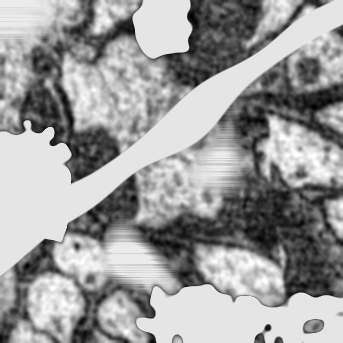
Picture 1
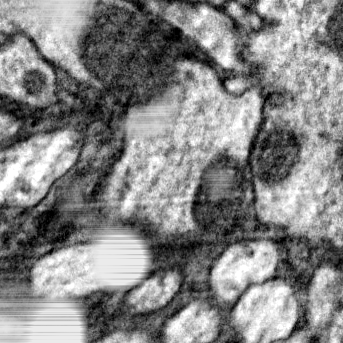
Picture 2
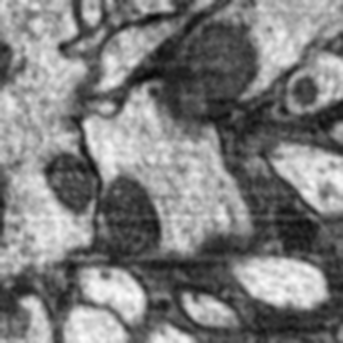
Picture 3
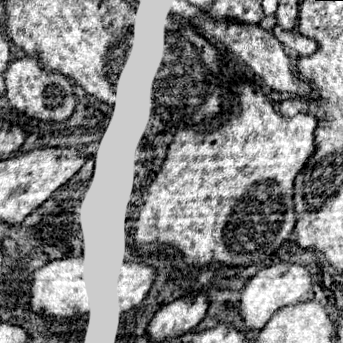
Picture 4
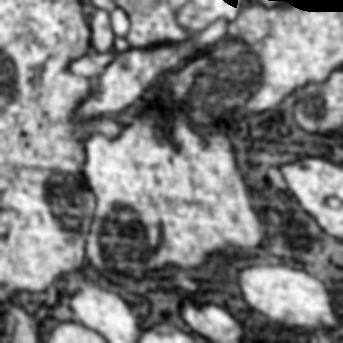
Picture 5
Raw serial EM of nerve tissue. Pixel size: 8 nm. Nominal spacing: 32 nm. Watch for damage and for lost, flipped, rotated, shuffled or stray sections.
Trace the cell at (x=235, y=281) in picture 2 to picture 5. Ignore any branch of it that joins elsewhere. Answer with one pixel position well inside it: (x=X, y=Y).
(x=105, y=311)

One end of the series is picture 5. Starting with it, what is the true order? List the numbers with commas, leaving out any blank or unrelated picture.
5, 4, 3, 2, 1

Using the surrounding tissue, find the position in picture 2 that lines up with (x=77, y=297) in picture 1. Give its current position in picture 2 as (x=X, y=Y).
(x=245, y=305)

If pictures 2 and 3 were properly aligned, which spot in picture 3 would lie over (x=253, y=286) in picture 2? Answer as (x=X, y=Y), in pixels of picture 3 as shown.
(x=103, y=307)

